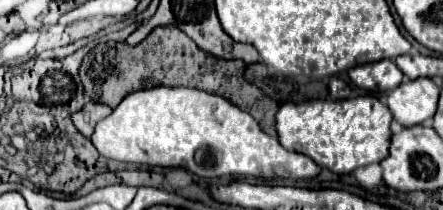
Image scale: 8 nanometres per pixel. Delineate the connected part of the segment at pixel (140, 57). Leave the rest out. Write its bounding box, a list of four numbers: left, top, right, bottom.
[80,25,278,135]

